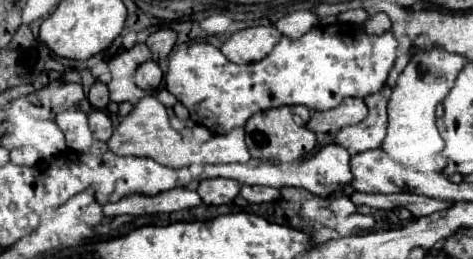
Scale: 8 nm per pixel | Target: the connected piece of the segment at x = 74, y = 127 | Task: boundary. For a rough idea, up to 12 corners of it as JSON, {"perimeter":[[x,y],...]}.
{"perimeter":[[59,111],[53,117],[71,151],[93,145],[87,113]]}

